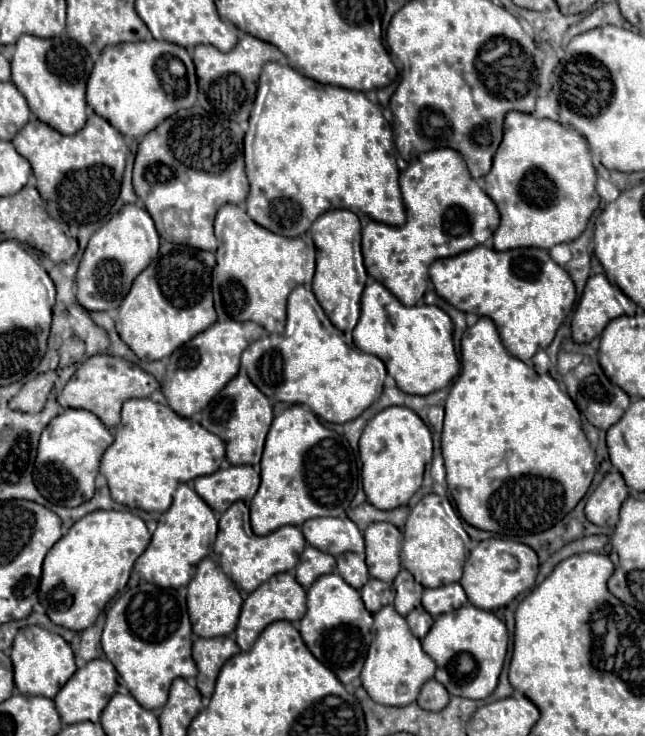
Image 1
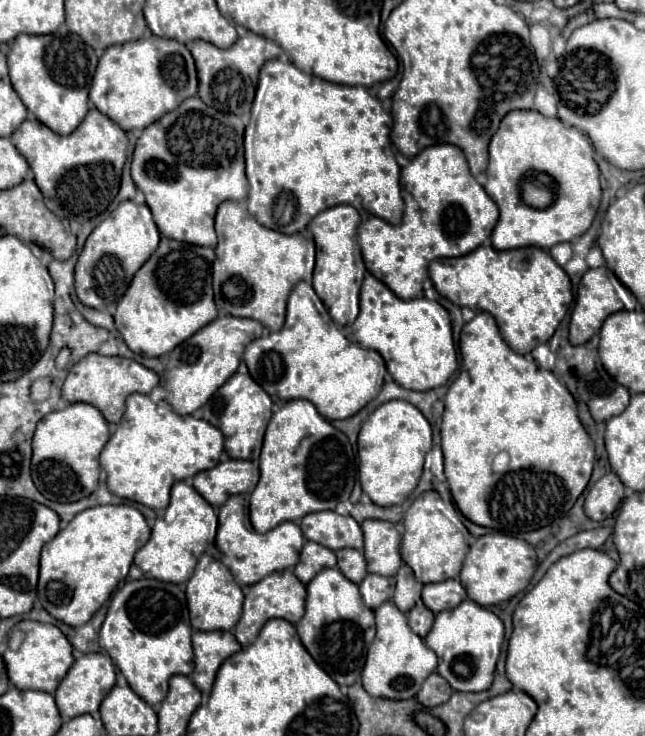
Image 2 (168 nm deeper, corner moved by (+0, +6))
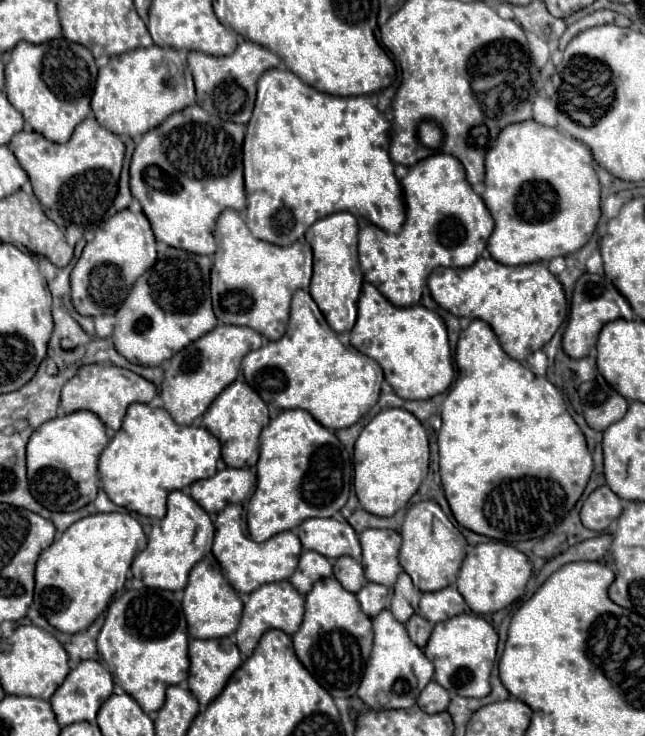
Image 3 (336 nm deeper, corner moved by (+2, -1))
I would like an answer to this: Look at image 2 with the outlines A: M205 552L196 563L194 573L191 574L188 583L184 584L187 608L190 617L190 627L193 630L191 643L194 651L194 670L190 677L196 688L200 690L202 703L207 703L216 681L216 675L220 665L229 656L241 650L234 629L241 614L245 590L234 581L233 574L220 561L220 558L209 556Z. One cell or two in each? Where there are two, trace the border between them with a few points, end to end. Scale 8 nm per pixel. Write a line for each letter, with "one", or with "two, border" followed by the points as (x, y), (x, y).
A: two, border (193, 631), (213, 631), (218, 629), (233, 631)

